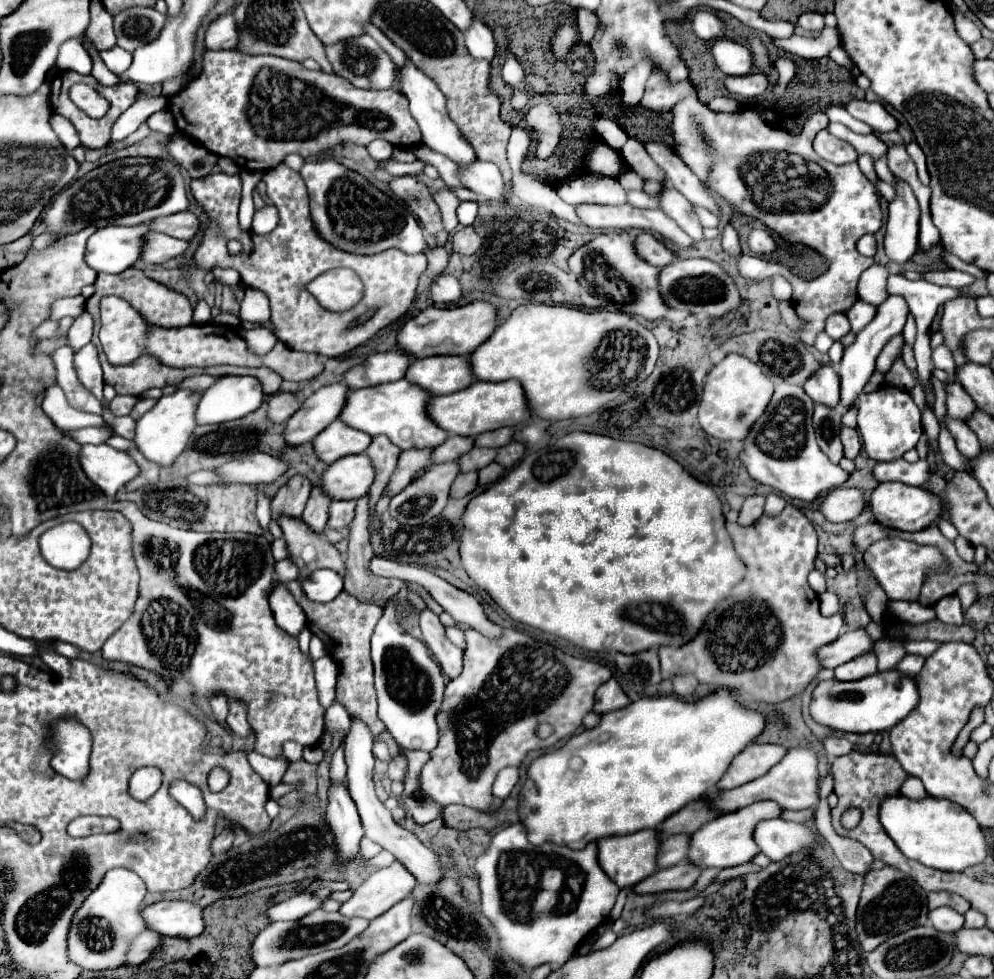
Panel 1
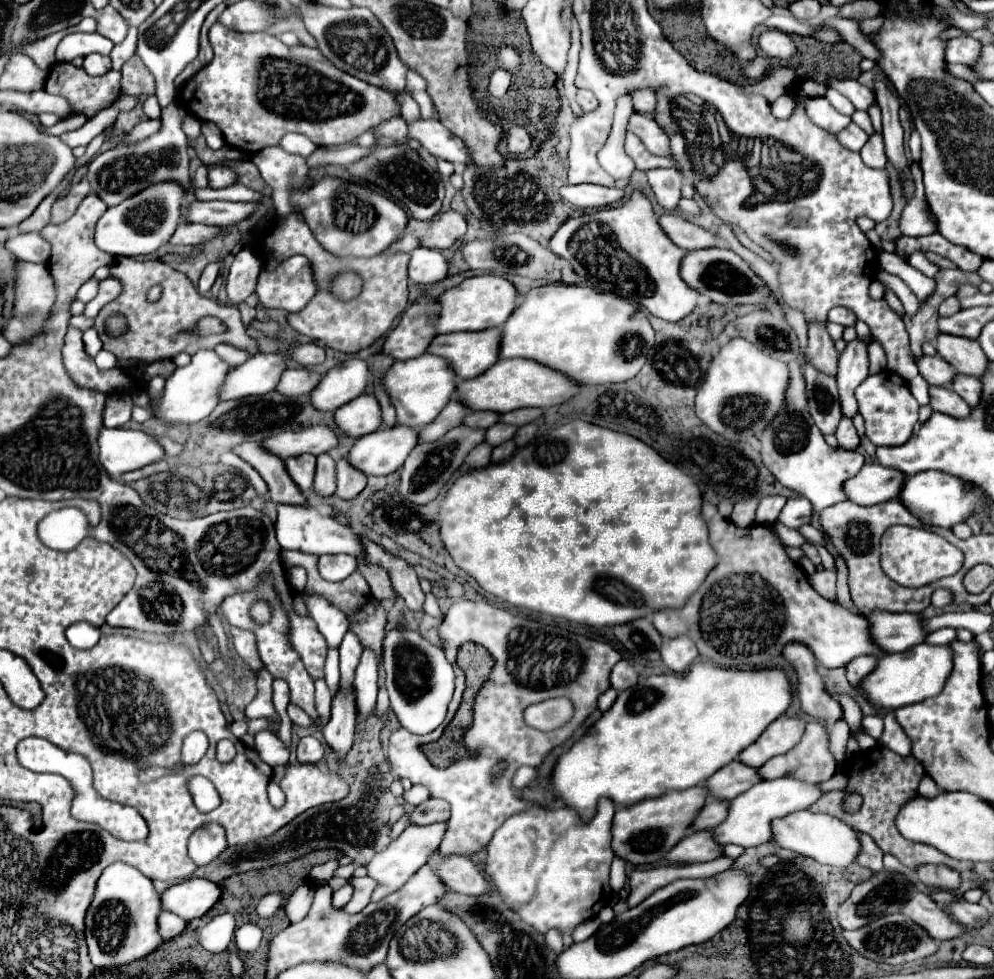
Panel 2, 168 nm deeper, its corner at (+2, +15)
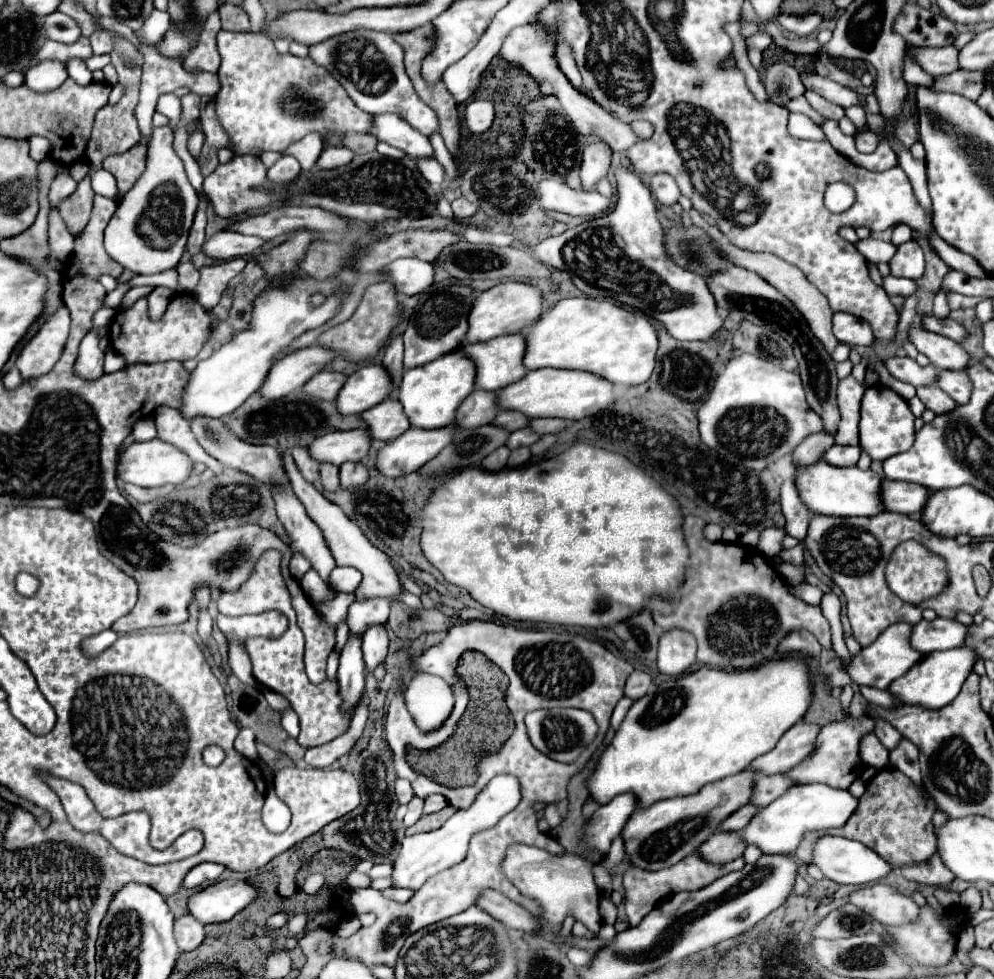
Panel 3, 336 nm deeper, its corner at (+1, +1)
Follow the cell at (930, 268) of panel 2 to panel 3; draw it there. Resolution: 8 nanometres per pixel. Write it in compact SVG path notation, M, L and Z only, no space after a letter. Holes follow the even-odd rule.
M914 239L900 245L890 261L890 269L894 277L920 279L924 275L924 253L920 245Z

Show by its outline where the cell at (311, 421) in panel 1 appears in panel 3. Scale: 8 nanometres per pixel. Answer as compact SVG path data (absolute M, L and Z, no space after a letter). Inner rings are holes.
M362 365L348 375L334 405L340 415L360 415L362 411L378 405L392 389L390 377L382 365Z

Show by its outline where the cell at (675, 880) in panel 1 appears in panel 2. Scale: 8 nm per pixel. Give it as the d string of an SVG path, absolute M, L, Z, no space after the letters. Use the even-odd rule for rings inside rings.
M699 831L683 837L675 849L669 853L669 861L675 863L691 863L691 861L711 861L715 857L723 855L723 845L715 843L711 837L711 831Z

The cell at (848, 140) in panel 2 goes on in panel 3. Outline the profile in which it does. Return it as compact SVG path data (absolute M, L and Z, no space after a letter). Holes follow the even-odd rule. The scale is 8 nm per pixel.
M870 131L858 133L854 139L856 139L856 149L858 149L860 153L872 153L872 151L876 149L876 145L878 145L876 135L872 135Z

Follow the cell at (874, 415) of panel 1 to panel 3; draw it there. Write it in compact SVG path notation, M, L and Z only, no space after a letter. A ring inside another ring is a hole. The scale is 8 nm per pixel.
M872 385L866 389L862 397L862 411L860 411L860 445L862 449L878 461L884 461L892 455L904 453L914 443L914 415L908 403L896 395L892 389L884 385Z

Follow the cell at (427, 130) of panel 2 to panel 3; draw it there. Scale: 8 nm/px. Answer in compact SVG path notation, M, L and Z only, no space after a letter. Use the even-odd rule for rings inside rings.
M392 113L374 115L370 133L376 135L380 141L386 141L388 145L402 149L412 159L434 157L434 149L428 137L416 131L414 127L410 127L410 123L406 123L398 115L392 115Z

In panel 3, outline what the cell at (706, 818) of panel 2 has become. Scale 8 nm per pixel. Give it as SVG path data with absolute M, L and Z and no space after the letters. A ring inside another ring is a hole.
M752 805L740 807L738 811L734 811L732 815L728 815L728 819L724 819L720 823L720 831L726 831L726 833L732 833L732 831L738 833L738 831L742 831L748 825L748 821L752 819L752 815L756 815L756 811L758 811L758 807L752 807Z

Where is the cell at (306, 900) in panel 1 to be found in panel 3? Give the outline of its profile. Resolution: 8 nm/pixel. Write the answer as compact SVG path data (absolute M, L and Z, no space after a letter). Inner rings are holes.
M378 863L375 864L368 872L370 879L390 877L392 873L392 863Z

